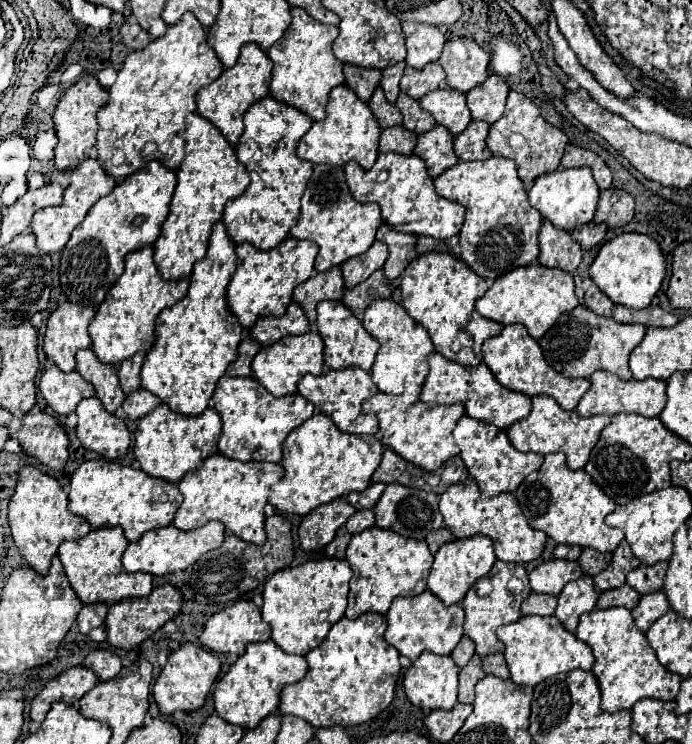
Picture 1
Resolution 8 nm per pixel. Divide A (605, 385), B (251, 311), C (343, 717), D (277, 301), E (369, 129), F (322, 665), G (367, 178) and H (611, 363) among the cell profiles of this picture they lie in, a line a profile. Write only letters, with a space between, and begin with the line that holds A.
A
B D
C F
E
G
H

